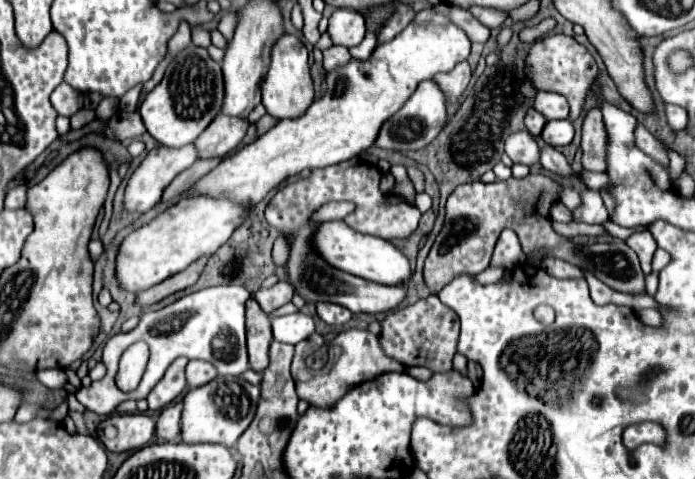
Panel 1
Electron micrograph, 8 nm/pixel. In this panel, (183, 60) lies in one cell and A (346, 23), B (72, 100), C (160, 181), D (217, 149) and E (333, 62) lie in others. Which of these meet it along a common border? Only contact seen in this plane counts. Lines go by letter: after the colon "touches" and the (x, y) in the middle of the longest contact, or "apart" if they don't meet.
A: apart
B: apart
C: touches (175, 147)
D: touches (206, 127)
E: apart

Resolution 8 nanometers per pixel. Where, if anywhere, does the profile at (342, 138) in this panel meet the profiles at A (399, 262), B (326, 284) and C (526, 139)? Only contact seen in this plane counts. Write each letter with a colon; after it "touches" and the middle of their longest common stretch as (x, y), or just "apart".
A: apart
B: touches (334, 163)
C: apart

